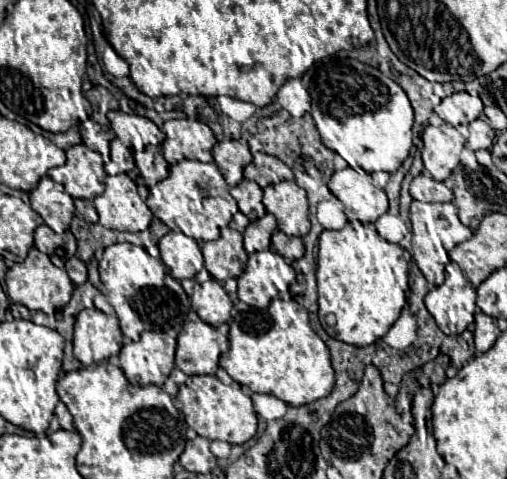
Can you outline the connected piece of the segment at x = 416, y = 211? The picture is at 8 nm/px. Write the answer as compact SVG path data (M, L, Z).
M413 200L410 206L410 222L412 259L430 286L440 286L444 282L444 266L450 262L448 250L460 242L466 242L472 236L472 230L458 220L458 210L450 202L448 204L426 204L426 202Z

